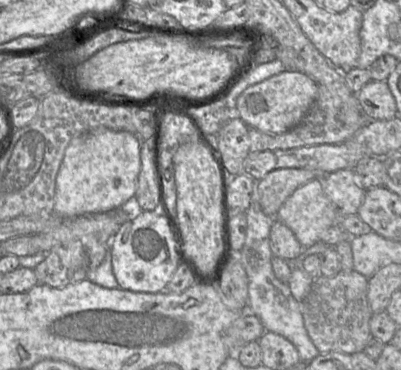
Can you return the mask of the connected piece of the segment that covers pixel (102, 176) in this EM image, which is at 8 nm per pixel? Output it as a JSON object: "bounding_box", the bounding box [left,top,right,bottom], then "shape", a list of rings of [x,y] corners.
{"bounding_box":[54,128,140,219],"shape":[[[96,128],[73,138],[56,176],[54,213],[73,219],[118,209],[135,195],[140,167],[140,139],[134,134]]]}

